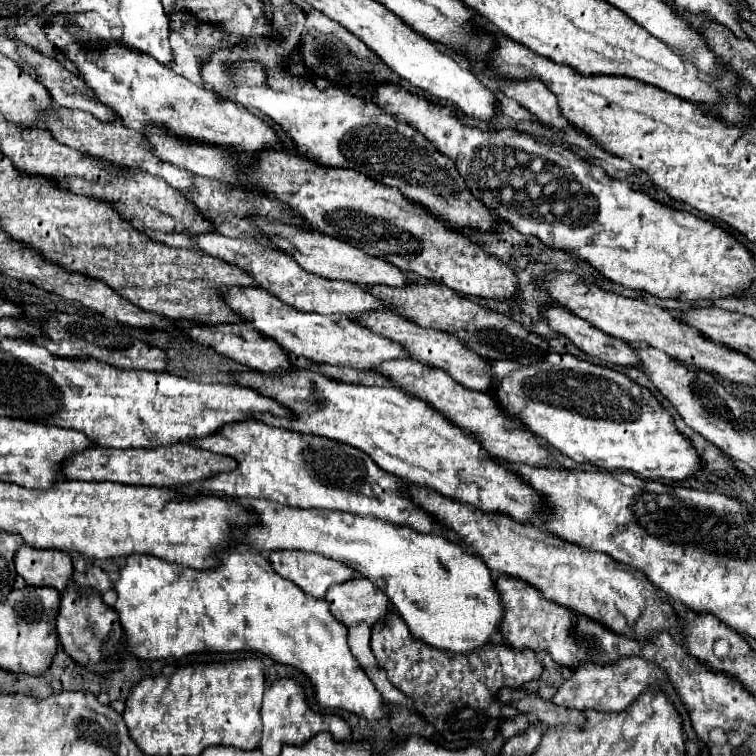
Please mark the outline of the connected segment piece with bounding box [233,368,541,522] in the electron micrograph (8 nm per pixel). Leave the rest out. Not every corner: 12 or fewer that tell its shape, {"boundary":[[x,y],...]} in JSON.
{"boundary":[[307,368],[235,372],[403,482],[529,522],[541,500],[427,402]]}

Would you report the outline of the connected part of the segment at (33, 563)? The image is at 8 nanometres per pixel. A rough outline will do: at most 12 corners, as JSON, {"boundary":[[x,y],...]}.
{"boundary":[[23,544],[15,570],[29,586],[63,592],[73,564],[61,550]]}

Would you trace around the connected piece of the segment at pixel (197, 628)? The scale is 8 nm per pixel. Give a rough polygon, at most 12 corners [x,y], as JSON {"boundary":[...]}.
{"boundary":[[259,552],[193,570],[119,568],[123,650],[139,660],[261,652],[323,708],[383,696],[325,600]]}

